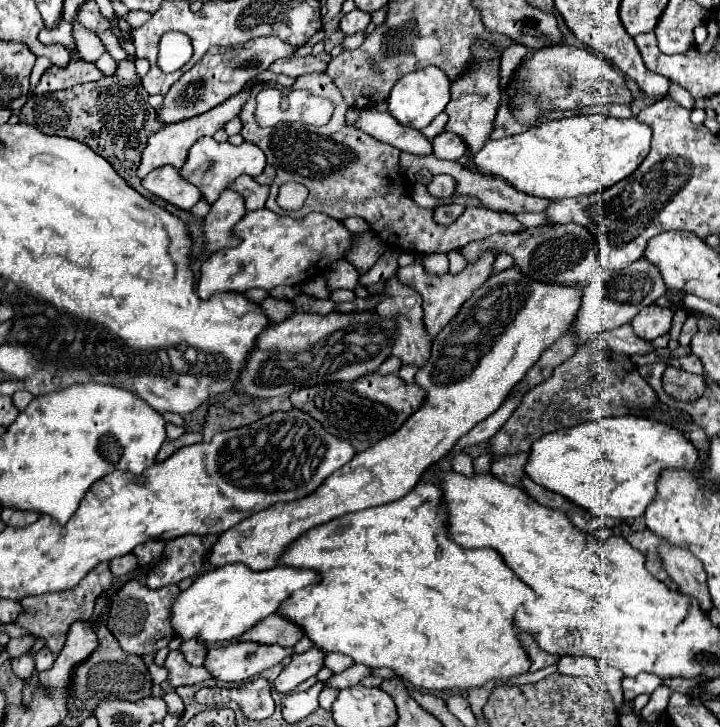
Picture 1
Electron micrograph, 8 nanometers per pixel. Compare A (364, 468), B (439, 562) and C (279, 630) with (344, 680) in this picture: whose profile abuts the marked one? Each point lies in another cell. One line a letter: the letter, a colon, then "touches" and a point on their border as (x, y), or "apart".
A: apart
B: touches (363, 664)
C: apart

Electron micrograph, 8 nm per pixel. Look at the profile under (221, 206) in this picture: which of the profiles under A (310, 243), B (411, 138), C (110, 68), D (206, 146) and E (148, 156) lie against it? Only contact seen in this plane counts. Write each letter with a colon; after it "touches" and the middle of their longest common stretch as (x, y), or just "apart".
A: touches (235, 236)
B: apart
C: apart
D: touches (219, 195)
E: apart

